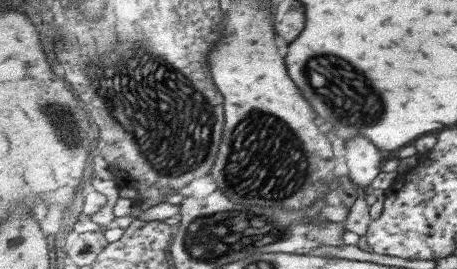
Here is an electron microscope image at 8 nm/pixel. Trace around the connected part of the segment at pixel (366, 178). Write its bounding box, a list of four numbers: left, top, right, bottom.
[344,134,382,189]

